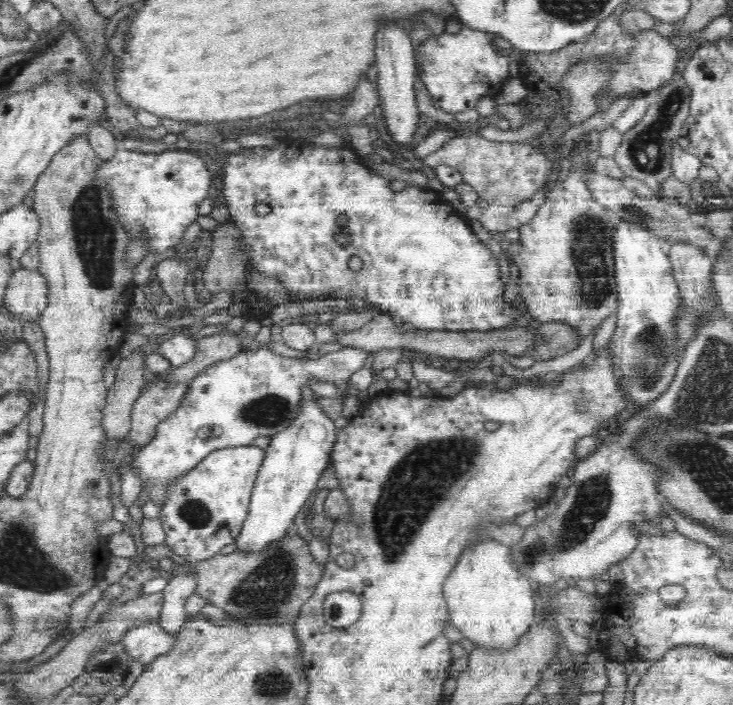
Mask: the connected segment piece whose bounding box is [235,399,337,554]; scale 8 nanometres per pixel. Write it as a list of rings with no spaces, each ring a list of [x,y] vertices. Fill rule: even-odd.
[[[299,400],[297,413],[286,430],[272,435],[267,449],[264,449],[265,456],[252,491],[248,514],[243,522],[240,534],[235,538],[236,551],[245,552],[245,554],[260,552],[260,550],[268,548],[272,542],[288,536],[294,529],[293,522],[296,520],[298,512],[306,511],[305,509],[309,507],[312,496],[317,491],[316,483],[320,480],[322,472],[328,467],[328,462],[331,461],[336,434],[334,421],[320,410],[316,402]]]

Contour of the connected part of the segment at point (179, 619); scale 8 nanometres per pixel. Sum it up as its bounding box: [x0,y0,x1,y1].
[156,574,196,633]

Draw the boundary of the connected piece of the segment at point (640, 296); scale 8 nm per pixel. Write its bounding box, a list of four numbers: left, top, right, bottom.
[610,220,684,404]

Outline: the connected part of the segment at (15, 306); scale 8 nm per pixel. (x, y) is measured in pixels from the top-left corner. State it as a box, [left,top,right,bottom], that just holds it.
[3,267,49,323]

